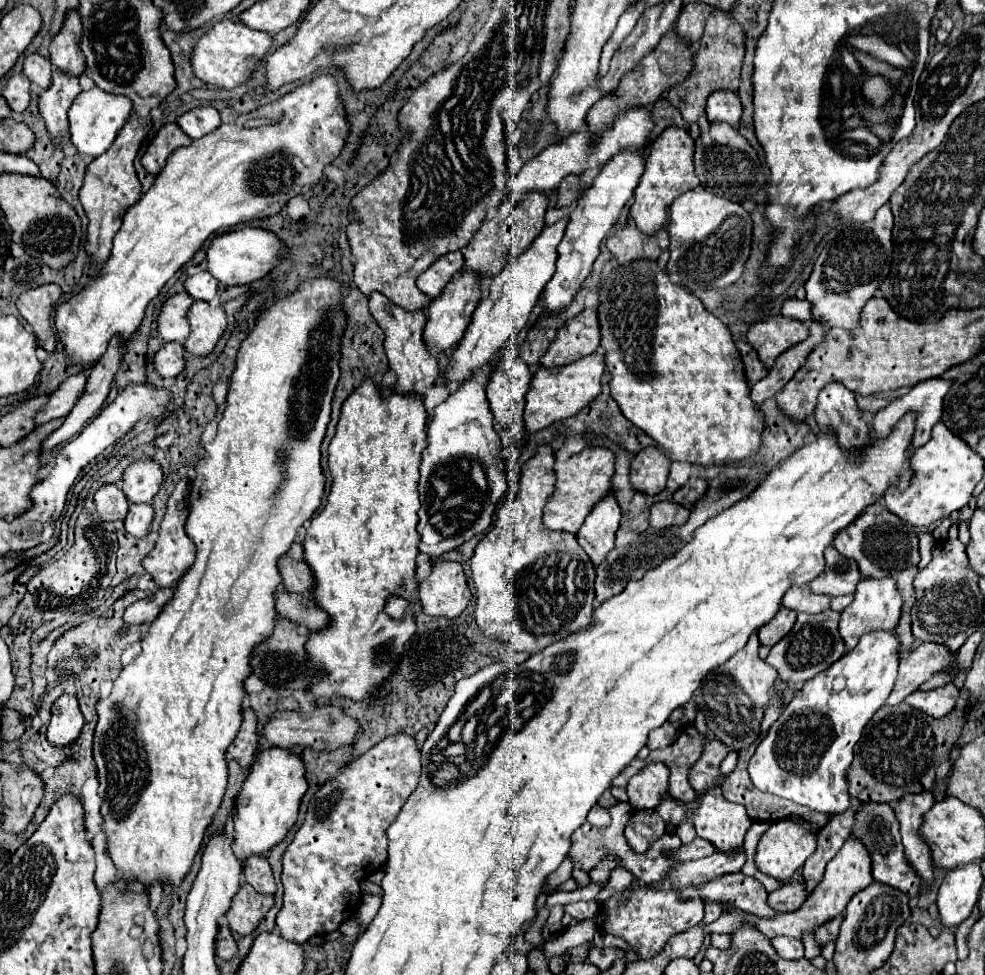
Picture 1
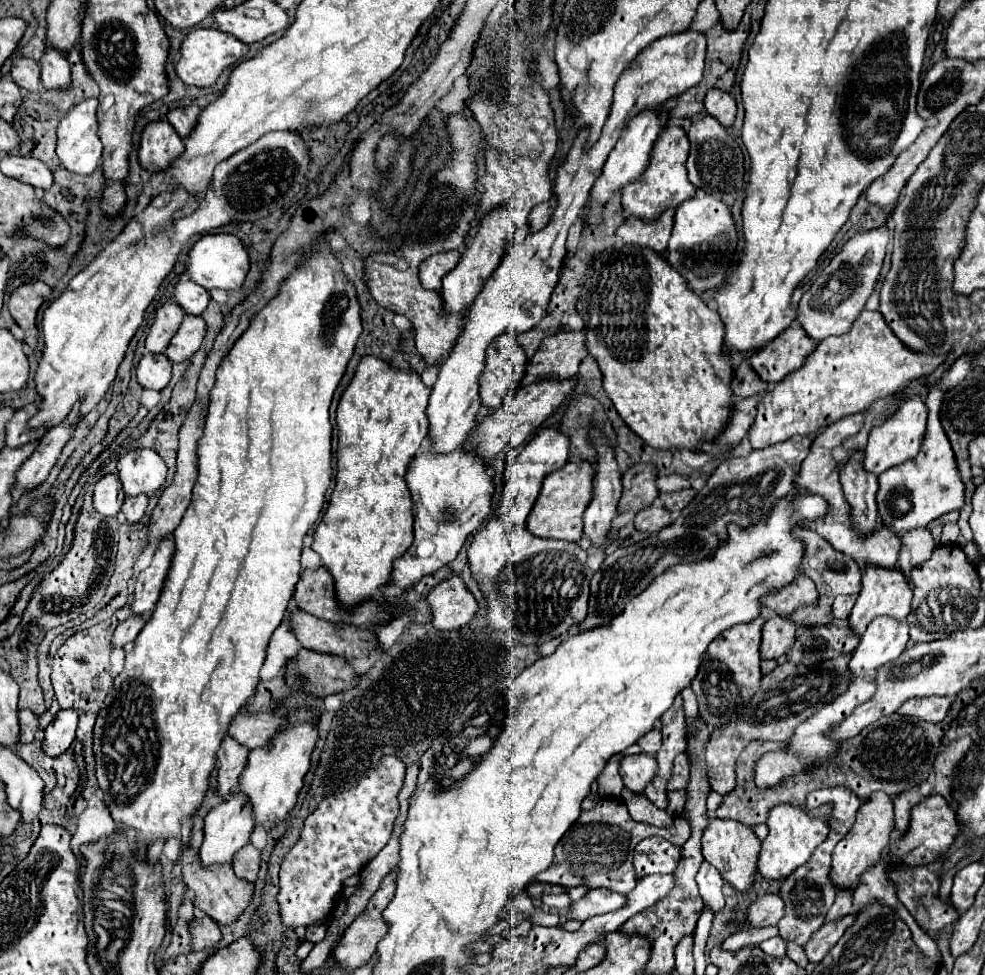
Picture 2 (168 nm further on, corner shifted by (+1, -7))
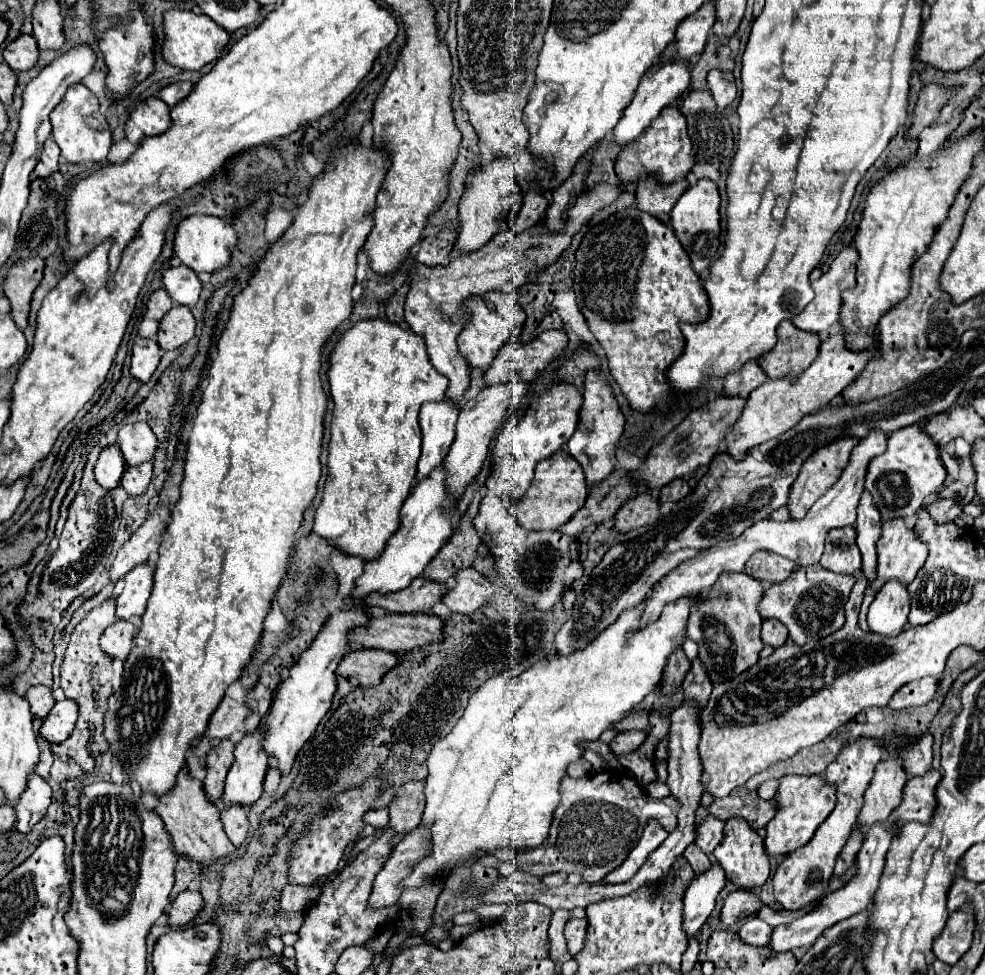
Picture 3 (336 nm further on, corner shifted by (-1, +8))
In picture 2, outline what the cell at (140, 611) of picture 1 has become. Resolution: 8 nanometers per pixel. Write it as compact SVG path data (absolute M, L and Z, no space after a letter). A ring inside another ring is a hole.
M130 615L126 621L122 621L116 631L114 631L114 637L112 637L112 645L114 647L124 647L126 643L134 641L136 635L140 633L140 629L144 627L146 619L144 615Z

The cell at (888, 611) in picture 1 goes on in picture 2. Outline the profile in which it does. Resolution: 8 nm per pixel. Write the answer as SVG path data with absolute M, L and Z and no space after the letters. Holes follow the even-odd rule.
M864 567L862 573L862 591L858 595L858 601L848 617L848 625L852 635L862 635L868 627L868 623L878 617L878 615L890 615L896 621L906 619L910 613L910 603L912 603L912 589L906 581L906 577L898 569L882 569L882 567Z

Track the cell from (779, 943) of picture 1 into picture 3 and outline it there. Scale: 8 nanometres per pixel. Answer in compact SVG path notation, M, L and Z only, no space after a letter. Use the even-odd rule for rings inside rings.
M750 918L748 922L742 924L742 928L738 930L738 936L744 944L764 946L764 944L768 944L768 934L770 932L772 932L770 924L764 924L760 918Z

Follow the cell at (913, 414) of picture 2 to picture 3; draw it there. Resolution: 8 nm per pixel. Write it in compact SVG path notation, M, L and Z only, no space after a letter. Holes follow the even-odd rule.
M870 432L864 440L860 440L860 444L852 450L850 462L844 468L844 472L840 474L840 480L836 480L832 484L832 488L822 498L816 500L816 504L808 510L808 514L802 520L788 520L788 522L774 522L770 518L760 520L760 522L756 522L756 526L748 528L740 538L720 540L720 544L706 548L704 552L694 556L692 560L686 560L684 564L680 564L678 568L668 572L664 576L664 580L654 584L650 596L644 600L644 612L642 612L638 628L642 630L648 624L652 624L660 616L660 612L666 604L676 602L684 596L702 594L704 590L708 590L718 580L718 576L722 572L742 572L748 558L758 550L776 552L788 560L794 560L798 566L816 564L824 552L824 540L826 540L828 532L834 528L852 526L856 522L856 508L858 508L858 502L860 502L862 492L864 492L864 472L866 472L868 460L872 460L874 456L884 452L884 448L886 448L886 434L884 432Z

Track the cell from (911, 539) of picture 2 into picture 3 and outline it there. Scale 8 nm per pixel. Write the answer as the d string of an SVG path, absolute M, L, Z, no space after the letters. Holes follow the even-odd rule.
M954 496L954 498L938 498L932 504L928 504L928 514L936 520L936 522L948 522L954 520L956 516L960 516L962 512L962 498Z

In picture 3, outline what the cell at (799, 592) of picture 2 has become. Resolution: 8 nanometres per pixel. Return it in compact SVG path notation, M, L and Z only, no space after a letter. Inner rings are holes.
M756 552L748 564L746 564L746 574L750 574L756 580L764 580L764 582L780 582L786 580L792 570L796 568L796 564L788 558L776 556L774 552Z

